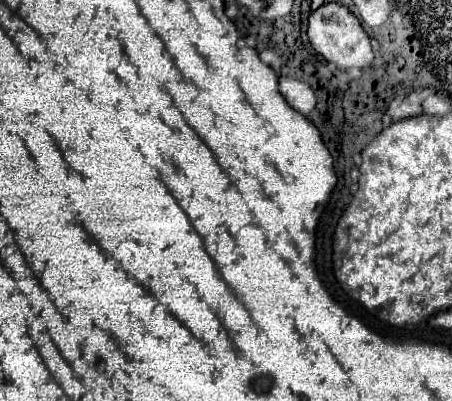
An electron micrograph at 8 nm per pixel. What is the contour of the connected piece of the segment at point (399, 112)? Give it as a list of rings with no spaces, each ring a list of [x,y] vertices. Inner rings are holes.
[[[413,90],[407,96],[395,98],[387,108],[387,116],[391,116],[393,122],[403,120],[403,118],[411,118],[411,116],[419,116],[421,114],[421,102],[429,94],[433,94],[433,92],[431,90]]]

